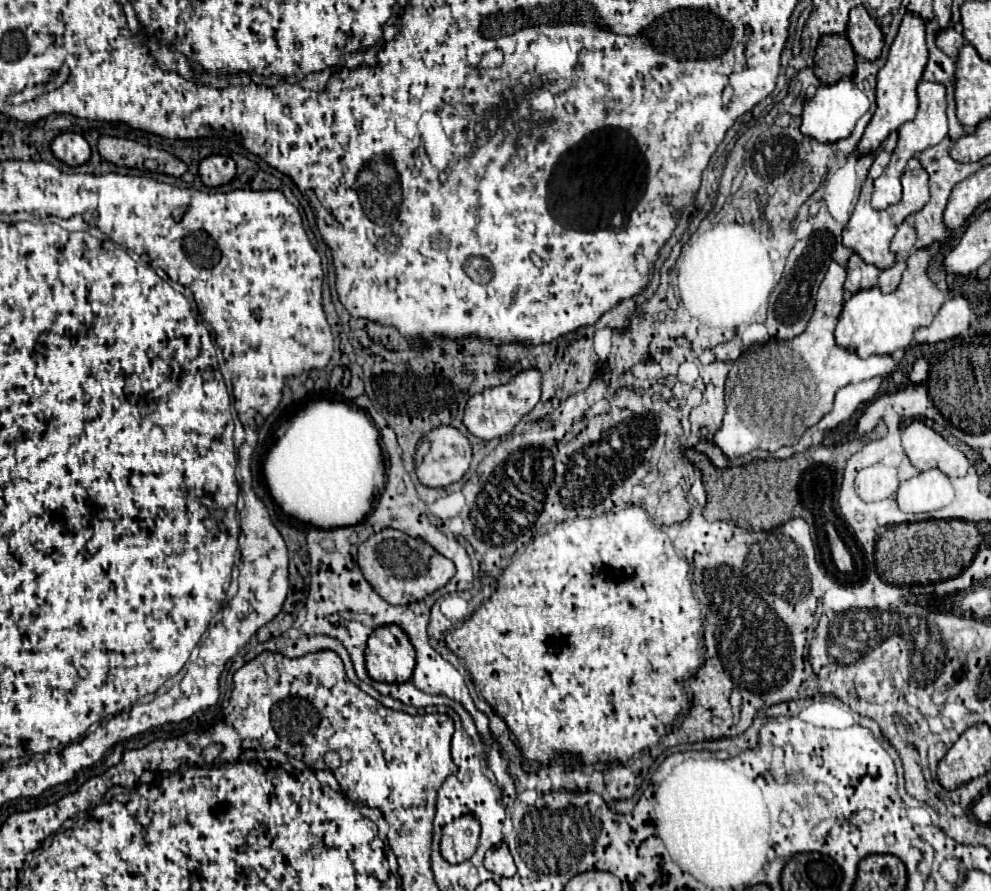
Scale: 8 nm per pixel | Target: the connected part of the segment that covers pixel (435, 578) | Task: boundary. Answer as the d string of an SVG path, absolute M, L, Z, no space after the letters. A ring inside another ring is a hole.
M384 528L358 546L358 564L364 578L388 604L410 604L442 588L454 576L454 564L420 538Z

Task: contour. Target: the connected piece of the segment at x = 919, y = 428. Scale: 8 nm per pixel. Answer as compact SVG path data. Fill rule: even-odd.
M912 422L902 432L902 446L918 470L938 468L950 478L960 478L966 476L970 468L968 458L958 448L950 446L940 434L922 422Z

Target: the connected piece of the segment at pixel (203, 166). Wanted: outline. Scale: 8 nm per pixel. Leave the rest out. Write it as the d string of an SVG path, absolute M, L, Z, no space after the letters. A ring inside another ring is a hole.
M208 156L200 162L200 178L208 188L230 184L236 178L236 164L228 156Z

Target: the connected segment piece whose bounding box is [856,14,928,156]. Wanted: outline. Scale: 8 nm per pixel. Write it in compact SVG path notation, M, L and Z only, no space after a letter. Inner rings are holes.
M906 14L898 36L890 48L888 60L886 64L878 70L878 84L876 84L876 112L872 116L872 120L868 122L862 140L856 144L856 156L866 156L866 152L874 154L882 142L888 138L890 132L896 132L902 124L910 122L916 116L916 108L918 108L918 100L916 100L916 86L922 78L924 66L928 62L928 48L924 42L924 22L920 16L914 14Z

